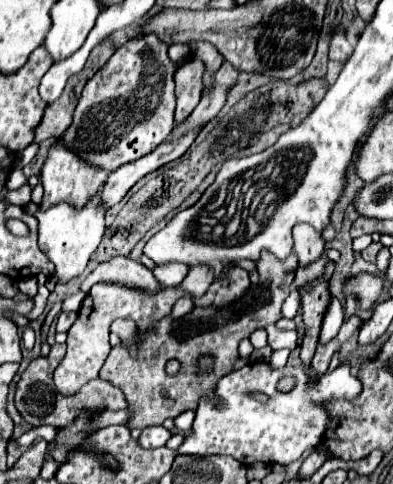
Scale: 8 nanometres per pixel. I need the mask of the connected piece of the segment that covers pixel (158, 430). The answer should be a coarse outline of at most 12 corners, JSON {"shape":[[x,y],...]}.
{"shape":[[149,426],[141,432],[143,448],[161,448],[171,438],[165,426]]}

